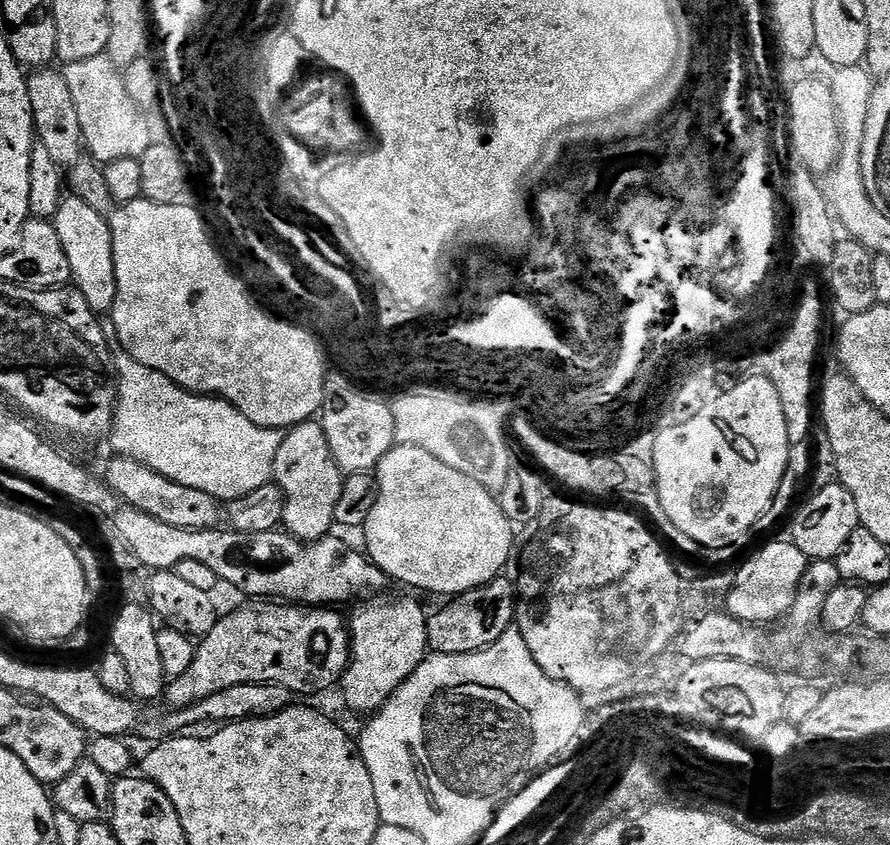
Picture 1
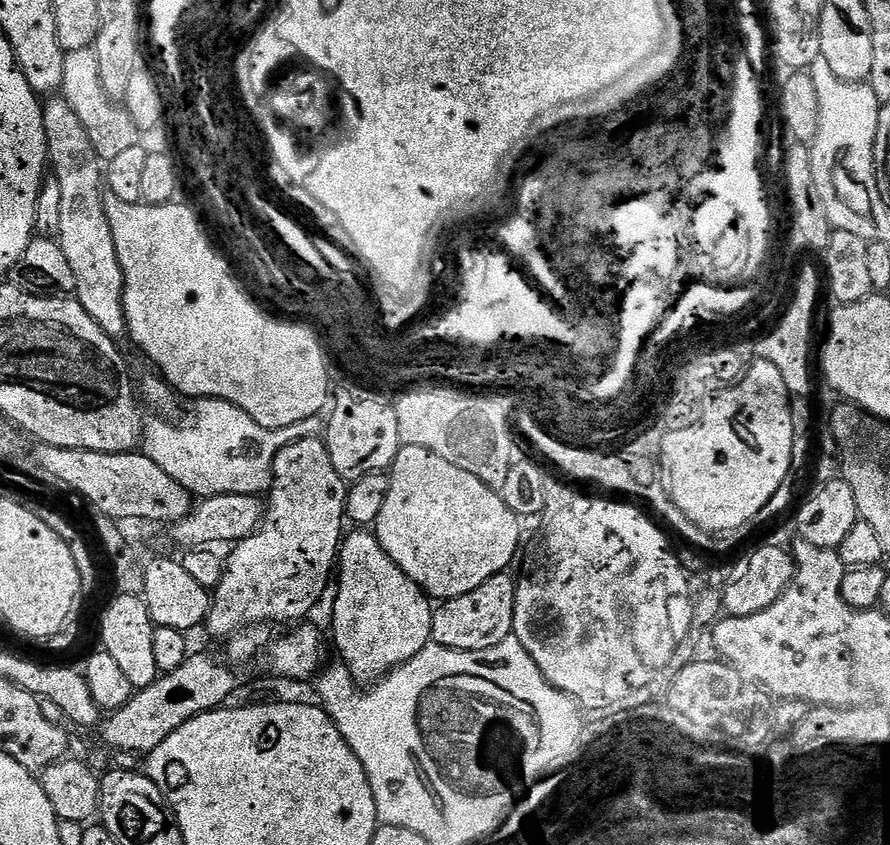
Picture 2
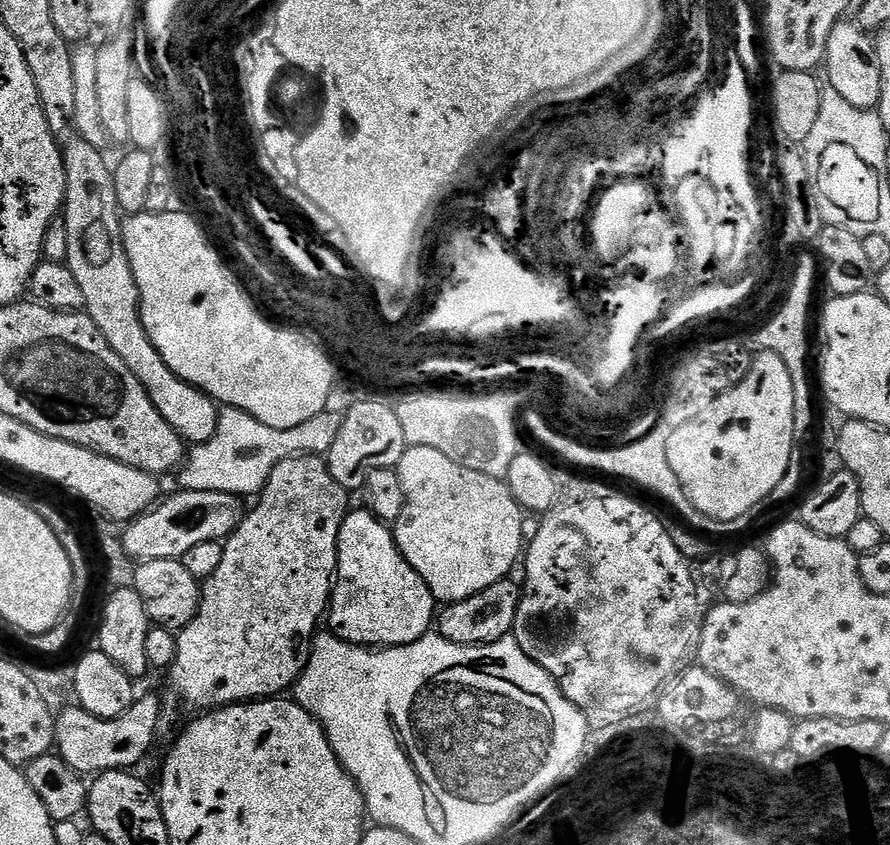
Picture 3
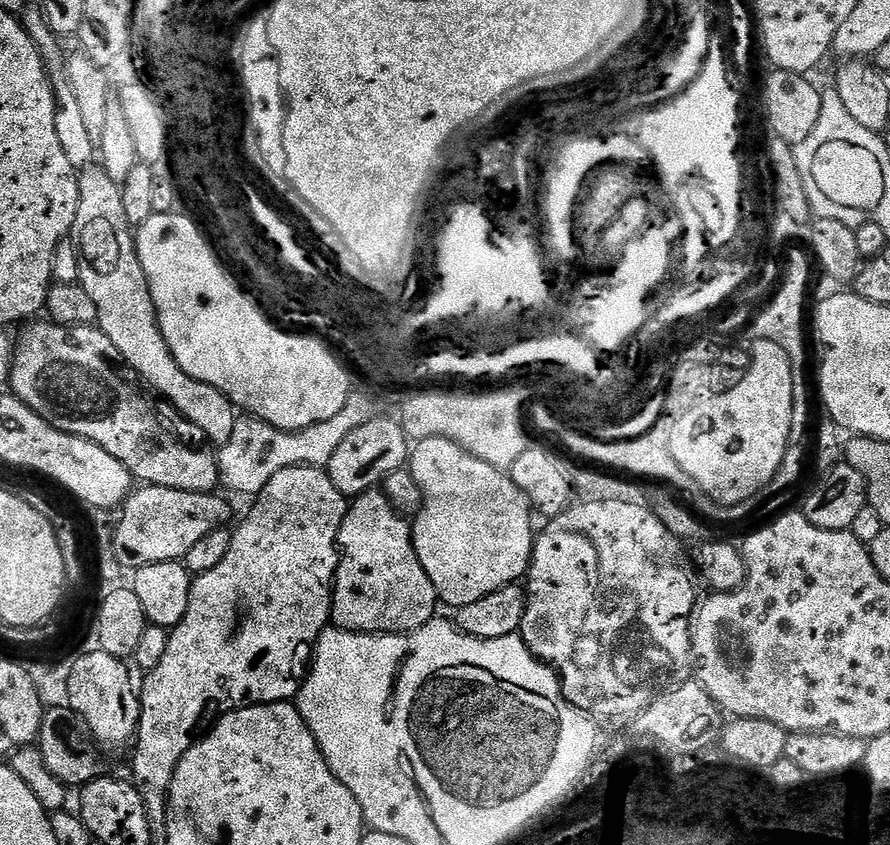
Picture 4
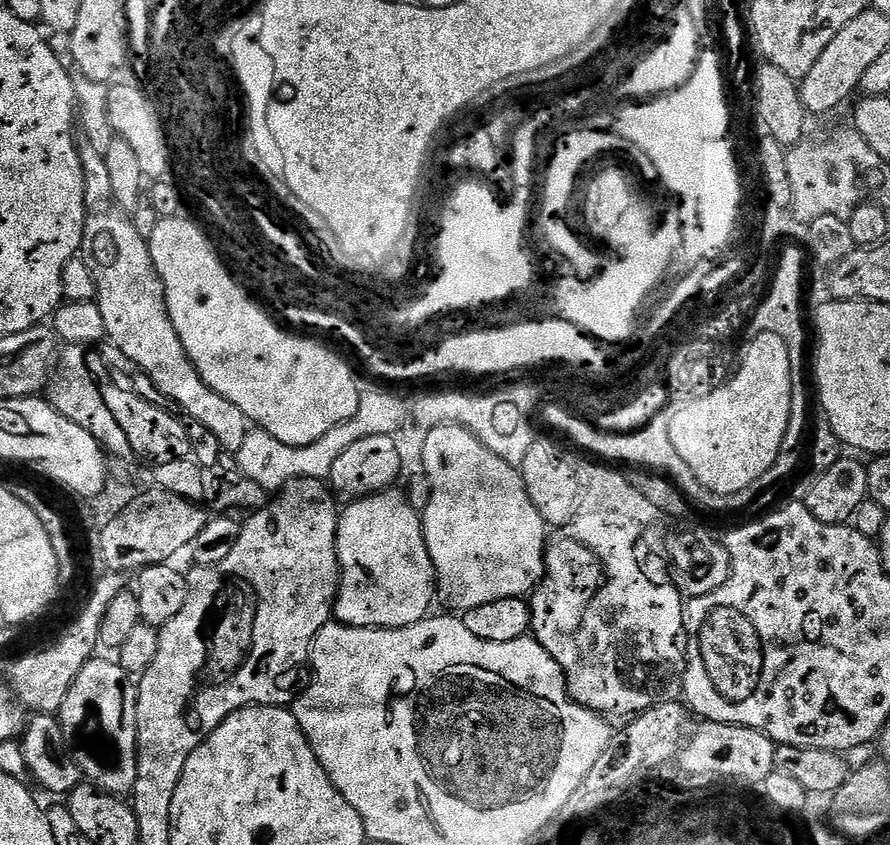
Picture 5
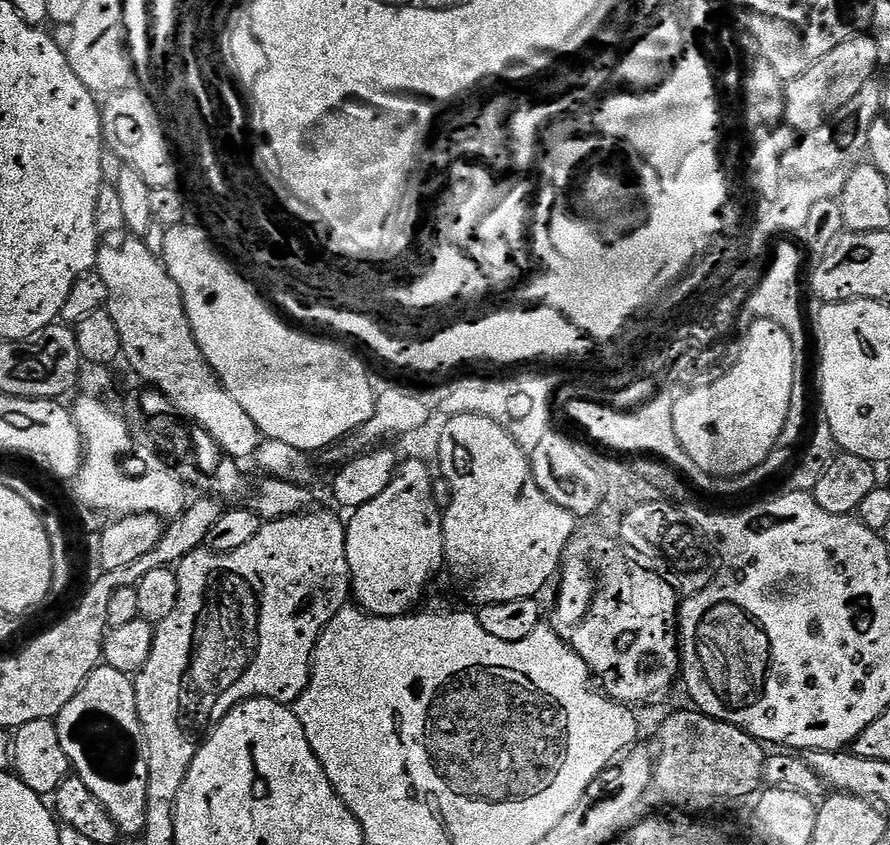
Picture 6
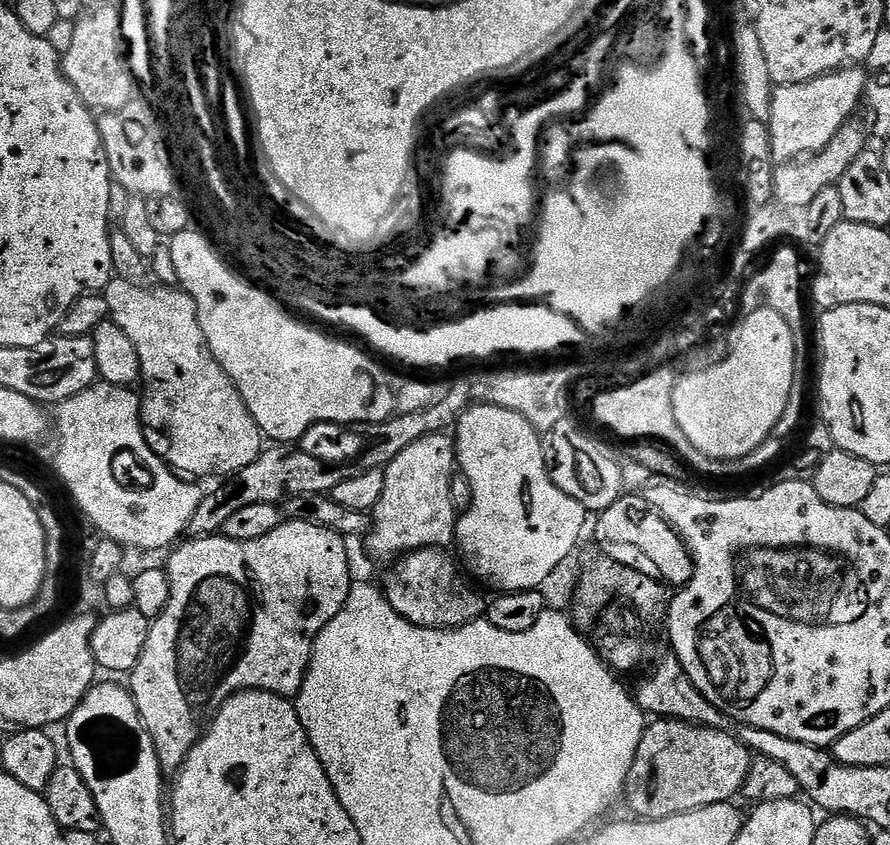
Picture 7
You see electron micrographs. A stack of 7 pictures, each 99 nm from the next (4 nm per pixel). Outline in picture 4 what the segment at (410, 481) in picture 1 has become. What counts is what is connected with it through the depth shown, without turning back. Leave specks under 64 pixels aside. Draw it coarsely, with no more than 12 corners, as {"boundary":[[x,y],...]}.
{"boundary":[[441,436],[411,449],[412,544],[452,610],[525,579],[533,513]]}

